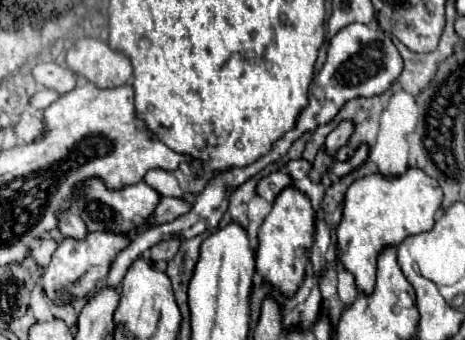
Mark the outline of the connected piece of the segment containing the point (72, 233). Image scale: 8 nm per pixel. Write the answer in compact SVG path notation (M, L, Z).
M66 210L66 212L60 214L60 232L62 232L62 236L66 236L66 238L84 240L86 234L88 234L88 228L86 228L84 220L82 220L78 214Z

